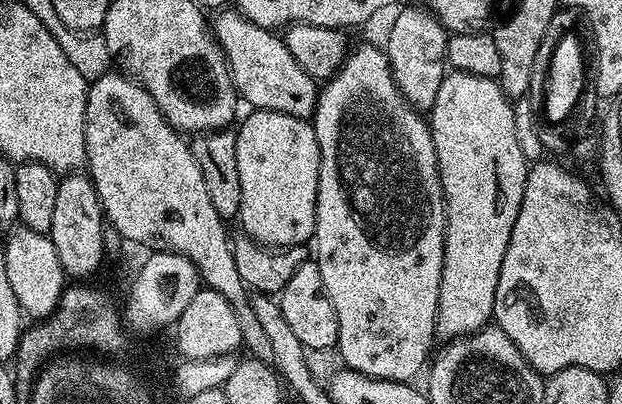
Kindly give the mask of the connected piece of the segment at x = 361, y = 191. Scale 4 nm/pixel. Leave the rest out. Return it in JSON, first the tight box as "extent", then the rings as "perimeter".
{"extent":[313,46,447,383],"perimeter":[[[359,46],[356,50],[354,47],[348,53],[347,59],[342,66],[322,83],[315,100],[313,125],[315,135],[319,141],[319,183],[317,184],[317,204],[315,205],[313,261],[319,266],[323,290],[329,296],[329,300],[337,312],[337,324],[339,325],[337,351],[339,350],[340,356],[343,357],[342,365],[346,369],[356,370],[377,380],[410,383],[415,380],[411,378],[417,377],[419,373],[421,373],[420,375],[424,373],[425,367],[433,354],[431,345],[437,342],[435,321],[437,320],[437,304],[441,292],[441,268],[445,256],[447,217],[445,216],[443,185],[437,168],[437,152],[429,149],[426,141],[418,142],[415,139],[426,139],[428,137],[428,123],[425,121],[424,115],[412,106],[405,95],[397,88],[386,53],[380,47],[378,50],[375,46]]]}

